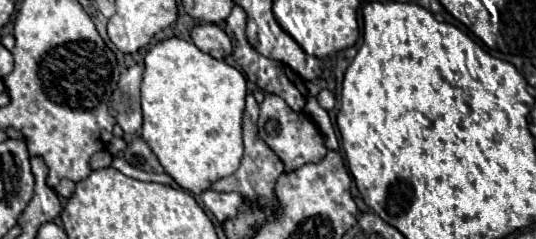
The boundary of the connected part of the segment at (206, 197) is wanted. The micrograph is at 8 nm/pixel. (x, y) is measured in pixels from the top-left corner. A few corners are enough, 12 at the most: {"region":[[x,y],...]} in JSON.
{"region":[[200,193],[208,211],[222,223],[244,203],[238,193]]}

